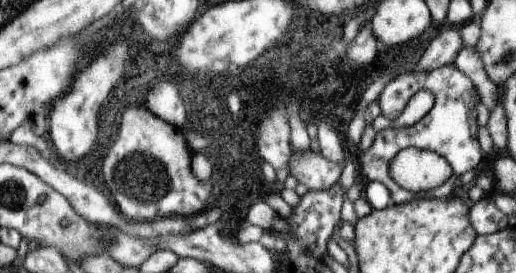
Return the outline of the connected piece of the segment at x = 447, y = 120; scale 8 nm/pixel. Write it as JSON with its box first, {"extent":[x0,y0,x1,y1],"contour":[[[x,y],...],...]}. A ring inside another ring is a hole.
{"extent":[356,64,483,203],"contour":[[[453,64],[439,69],[431,70],[427,73],[402,73],[389,82],[382,92],[378,95],[380,114],[388,120],[398,118],[398,115],[404,110],[408,99],[417,90],[428,90],[432,92],[434,104],[428,112],[412,125],[406,125],[400,128],[381,129],[375,132],[370,146],[362,153],[358,154],[356,160],[357,174],[361,174],[366,180],[380,182],[389,192],[389,197],[394,203],[405,203],[410,200],[406,196],[407,190],[400,190],[400,187],[390,178],[390,161],[406,147],[416,147],[417,149],[426,149],[434,151],[446,159],[450,165],[451,175],[446,182],[443,182],[438,188],[424,192],[424,194],[414,194],[418,198],[426,199],[445,199],[457,179],[468,170],[474,171],[480,164],[483,153],[476,140],[477,125],[475,112],[474,88],[471,80],[462,74]]]}

